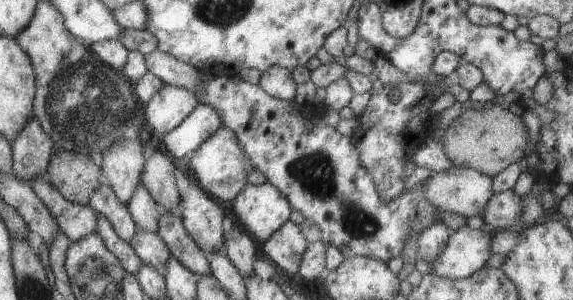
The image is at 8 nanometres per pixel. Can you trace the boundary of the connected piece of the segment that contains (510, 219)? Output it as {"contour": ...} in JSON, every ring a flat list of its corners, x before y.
{"contour":[[512,189,492,194,480,213,483,224,493,231,520,228,519,197]]}

